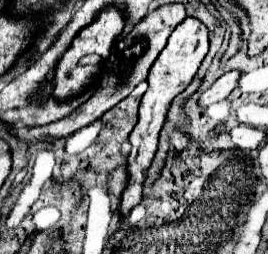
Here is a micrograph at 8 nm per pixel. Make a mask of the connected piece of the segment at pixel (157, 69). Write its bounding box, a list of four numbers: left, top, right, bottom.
[121,16,209,216]

